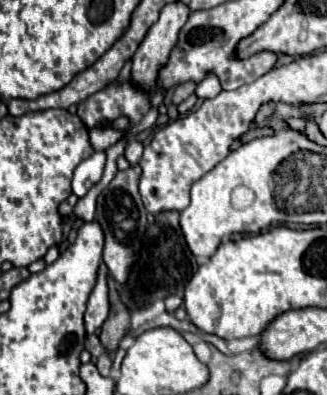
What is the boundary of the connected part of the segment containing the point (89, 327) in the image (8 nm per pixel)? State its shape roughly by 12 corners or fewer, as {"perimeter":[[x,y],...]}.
{"perimeter":[[107,266],[87,300],[85,330],[93,334],[109,314]]}

